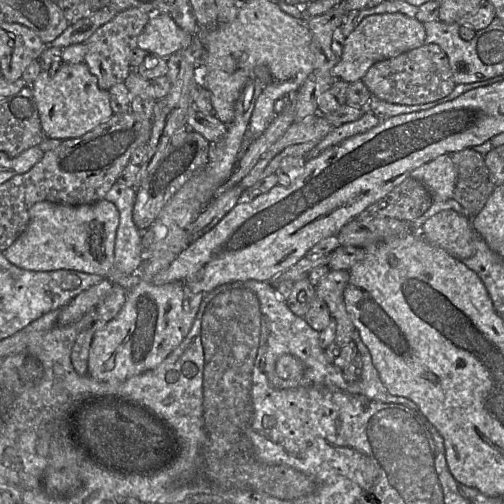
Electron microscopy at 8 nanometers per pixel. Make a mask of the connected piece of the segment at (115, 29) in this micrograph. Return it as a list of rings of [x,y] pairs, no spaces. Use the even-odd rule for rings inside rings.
[[[131,7],[118,12],[112,20],[100,26],[85,42],[87,53],[84,62],[90,72],[97,77],[98,86],[108,91],[117,83],[123,83],[132,71],[129,60],[134,48],[138,47],[137,38],[145,28],[151,14]]]

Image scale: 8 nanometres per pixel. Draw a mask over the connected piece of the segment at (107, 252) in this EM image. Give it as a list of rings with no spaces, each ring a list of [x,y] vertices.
[[[104,198],[95,203],[83,205],[38,202],[29,209],[29,221],[23,233],[3,253],[10,263],[21,269],[31,271],[75,270],[97,274],[110,280],[114,285],[119,285],[129,291],[140,282],[142,277],[138,272],[124,274],[115,269],[114,244],[119,219],[117,207]]]

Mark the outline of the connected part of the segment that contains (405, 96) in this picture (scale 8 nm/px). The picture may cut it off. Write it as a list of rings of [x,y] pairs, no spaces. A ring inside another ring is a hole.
[[[424,44],[397,57],[373,64],[361,79],[371,95],[395,104],[417,105],[439,100],[450,94],[456,84],[449,60],[437,44]]]

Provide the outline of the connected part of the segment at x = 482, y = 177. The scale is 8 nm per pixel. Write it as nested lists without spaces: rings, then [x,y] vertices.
[[[466,148],[451,154],[451,159],[457,169],[453,199],[462,206],[464,215],[472,219],[484,208],[495,186],[489,178],[489,171],[485,165],[484,156],[472,148]]]

